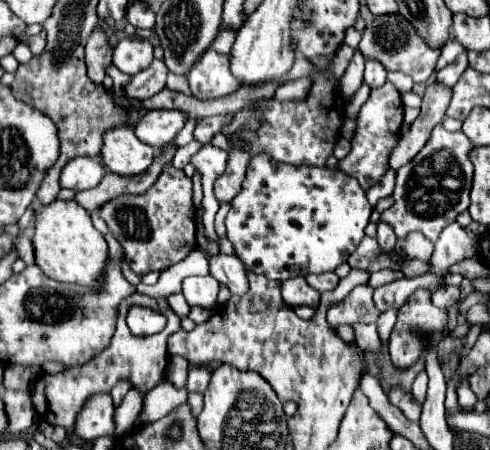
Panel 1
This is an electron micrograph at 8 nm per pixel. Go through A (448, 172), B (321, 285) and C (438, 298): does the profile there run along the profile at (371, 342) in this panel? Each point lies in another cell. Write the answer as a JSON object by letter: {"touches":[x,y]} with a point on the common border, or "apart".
{"A":"apart","B":"apart","C":"apart"}

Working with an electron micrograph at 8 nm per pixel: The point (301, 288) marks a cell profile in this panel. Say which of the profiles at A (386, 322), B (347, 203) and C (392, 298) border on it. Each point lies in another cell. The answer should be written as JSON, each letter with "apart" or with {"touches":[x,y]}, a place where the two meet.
{"A":"apart","B":{"touches":[294,277]},"C":"apart"}

